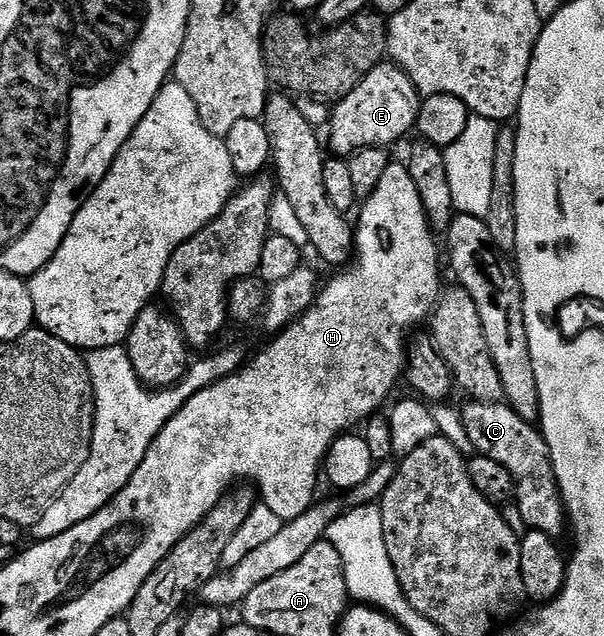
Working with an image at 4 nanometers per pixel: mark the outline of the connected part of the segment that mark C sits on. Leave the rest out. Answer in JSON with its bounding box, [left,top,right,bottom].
[460,400,568,538]

